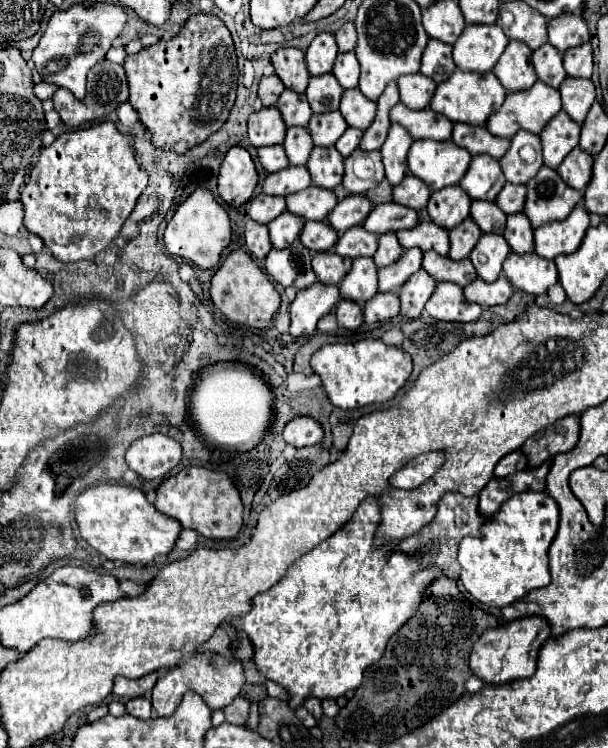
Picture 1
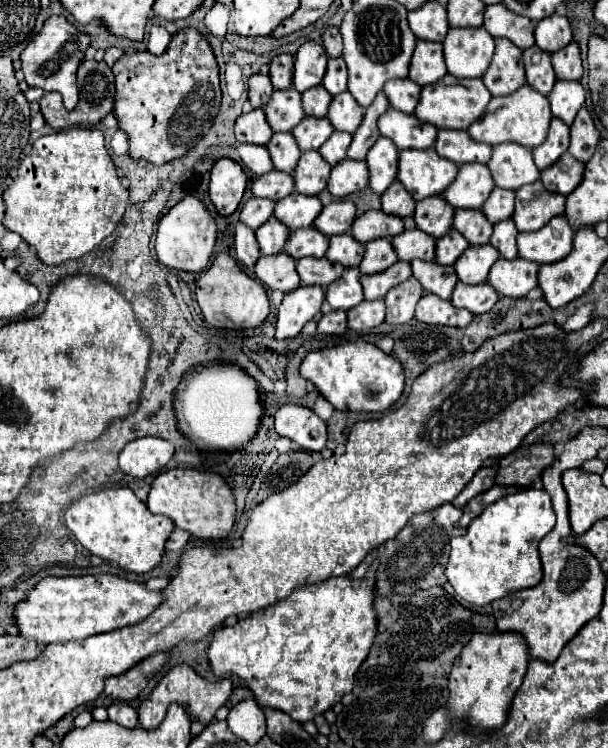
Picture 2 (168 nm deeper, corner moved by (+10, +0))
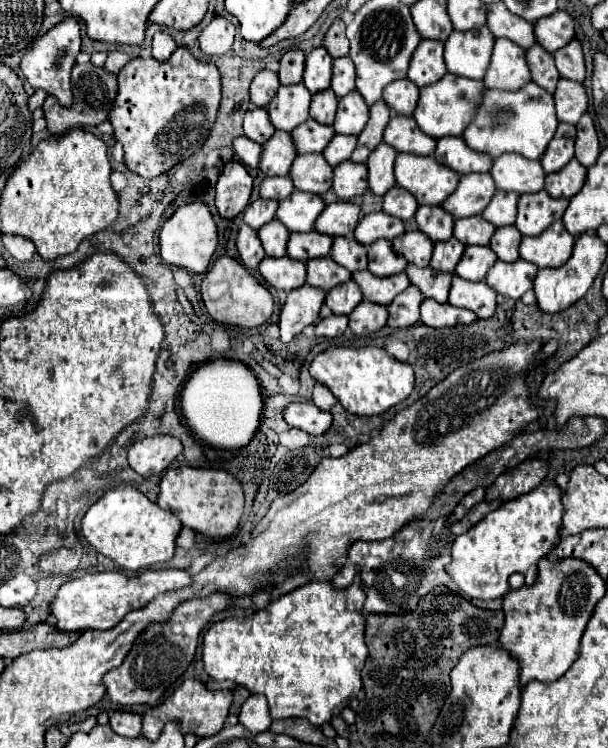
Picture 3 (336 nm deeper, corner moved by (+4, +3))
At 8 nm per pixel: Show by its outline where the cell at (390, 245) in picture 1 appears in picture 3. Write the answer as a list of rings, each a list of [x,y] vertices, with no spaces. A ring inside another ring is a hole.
[[[380,239],[368,247],[368,271],[376,277],[390,277],[406,269],[406,259],[400,257],[390,241]]]

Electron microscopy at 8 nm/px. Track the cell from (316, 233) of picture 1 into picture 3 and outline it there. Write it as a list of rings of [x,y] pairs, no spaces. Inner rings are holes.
[[[308,231],[308,233],[292,233],[288,241],[288,257],[306,263],[314,257],[326,257],[330,253],[332,237]]]

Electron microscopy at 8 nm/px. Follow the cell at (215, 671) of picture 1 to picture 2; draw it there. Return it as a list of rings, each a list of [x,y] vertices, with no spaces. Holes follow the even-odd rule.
[[[178,664],[174,668],[170,668],[164,678],[158,682],[158,686],[142,700],[142,704],[138,706],[138,716],[140,716],[140,726],[146,728],[146,730],[152,730],[156,728],[164,716],[166,716],[166,708],[172,704],[172,702],[178,702],[182,704],[188,714],[204,724],[212,722],[214,720],[214,714],[220,706],[226,704],[228,696],[232,692],[232,680],[230,678],[224,678],[224,680],[216,680],[216,682],[210,682],[206,678],[202,678],[200,674],[196,674],[188,664]]]

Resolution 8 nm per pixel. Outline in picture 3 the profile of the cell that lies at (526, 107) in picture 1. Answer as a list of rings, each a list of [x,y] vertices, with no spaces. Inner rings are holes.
[[[534,81],[524,85],[518,91],[498,91],[498,89],[484,89],[482,101],[476,109],[472,123],[464,129],[462,139],[464,143],[478,153],[486,153],[492,159],[500,157],[502,153],[518,153],[526,159],[540,159],[556,133],[556,113],[554,113],[554,99],[548,91],[540,89]]]

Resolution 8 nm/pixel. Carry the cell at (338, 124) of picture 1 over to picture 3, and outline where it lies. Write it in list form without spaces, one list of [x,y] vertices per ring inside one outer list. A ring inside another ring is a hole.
[[[308,119],[304,121],[304,125],[298,125],[290,135],[298,153],[322,153],[334,137],[334,127],[320,125],[318,121]]]

